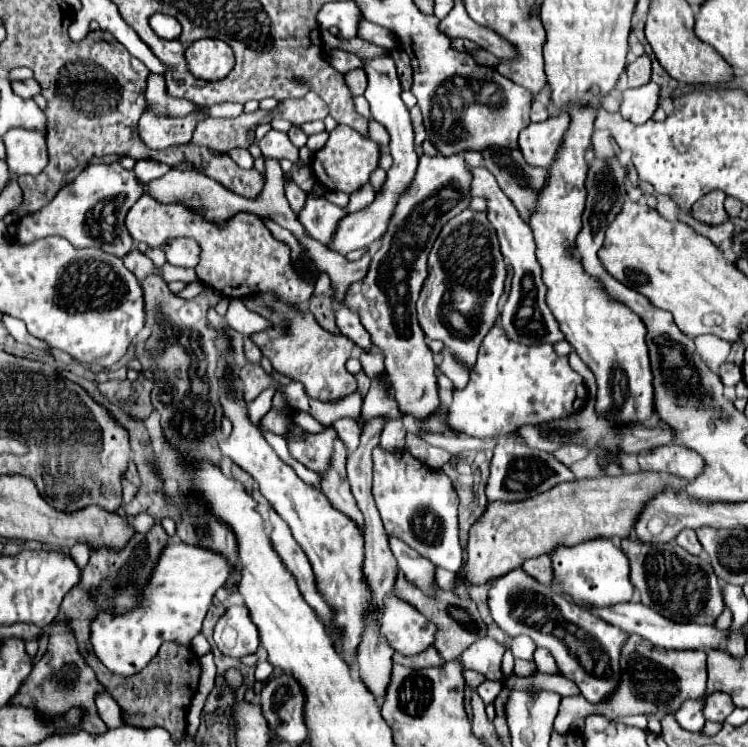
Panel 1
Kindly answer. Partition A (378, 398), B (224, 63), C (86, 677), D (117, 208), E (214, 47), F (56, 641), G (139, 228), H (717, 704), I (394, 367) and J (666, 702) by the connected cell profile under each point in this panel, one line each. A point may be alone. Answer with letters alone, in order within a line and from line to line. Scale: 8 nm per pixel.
A
B E
C F
D
G
H
I
J

